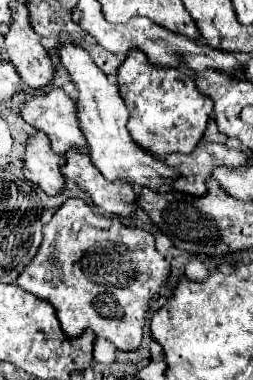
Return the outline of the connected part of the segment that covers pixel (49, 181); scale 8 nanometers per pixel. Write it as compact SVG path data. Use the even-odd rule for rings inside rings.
M36 132L28 138L26 156L24 156L24 176L28 182L40 186L48 196L56 196L64 190L66 178L60 168L66 158L52 152L48 136L44 132Z

